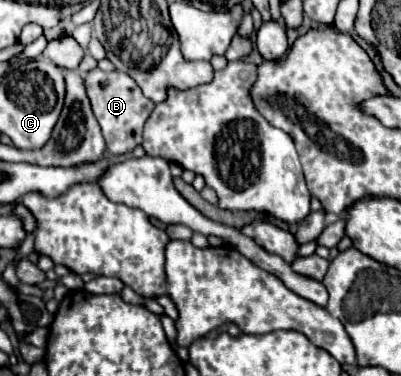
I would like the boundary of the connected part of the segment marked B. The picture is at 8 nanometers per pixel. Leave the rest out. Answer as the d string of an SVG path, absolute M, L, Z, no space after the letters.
M100 68L88 72L84 76L88 98L92 102L92 110L96 120L100 122L106 148L112 154L126 154L132 152L138 144L142 144L142 128L148 120L148 114L154 110L154 102L150 98L144 98L140 86L128 74L114 70L114 72L102 72Z

